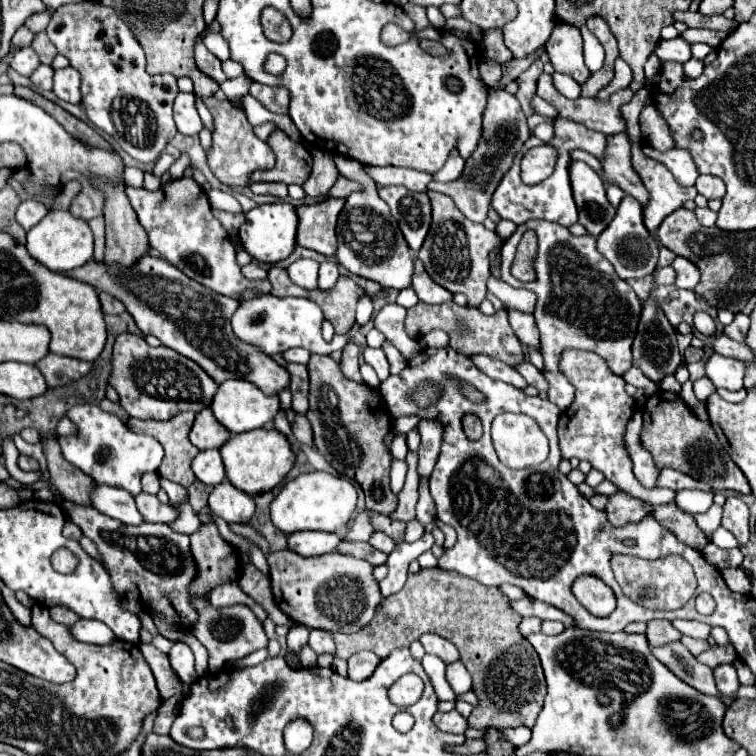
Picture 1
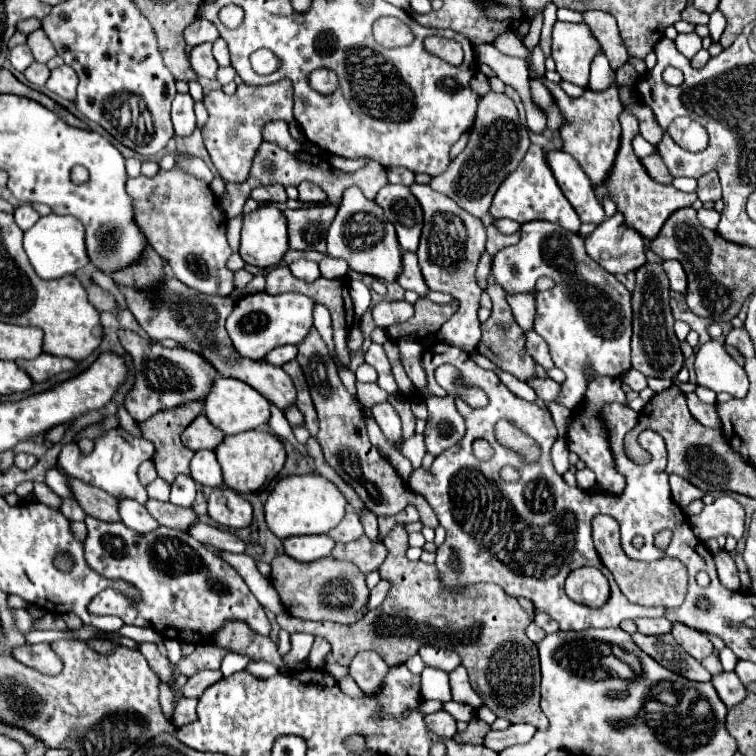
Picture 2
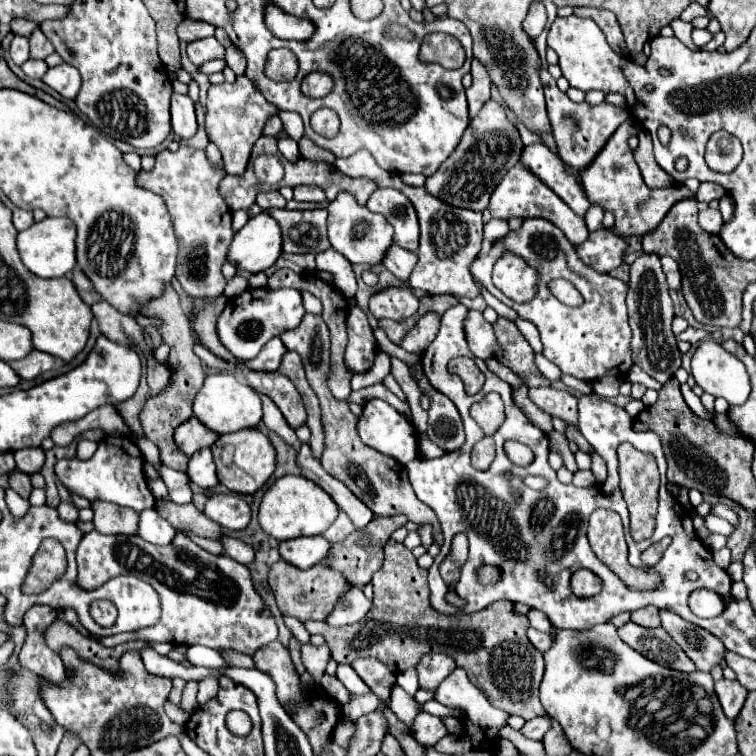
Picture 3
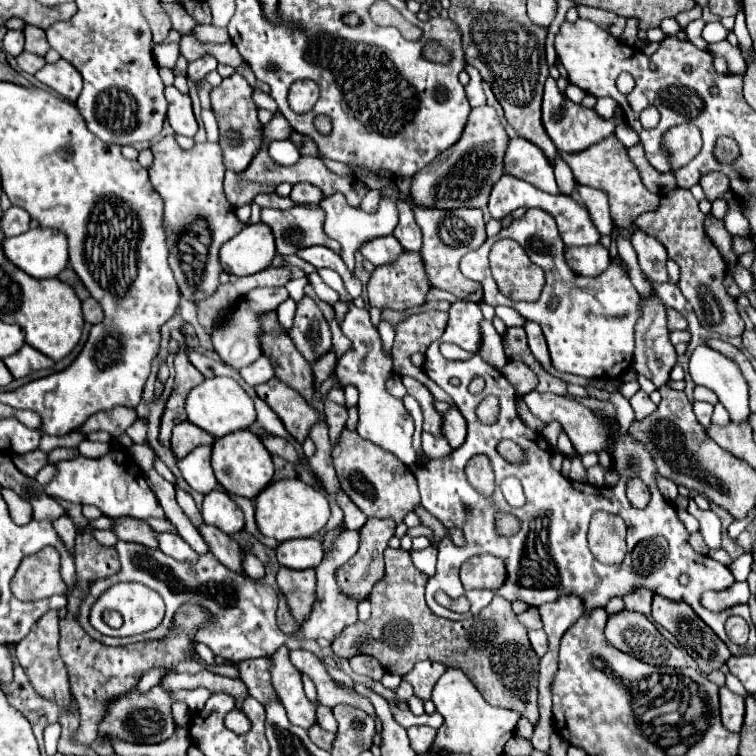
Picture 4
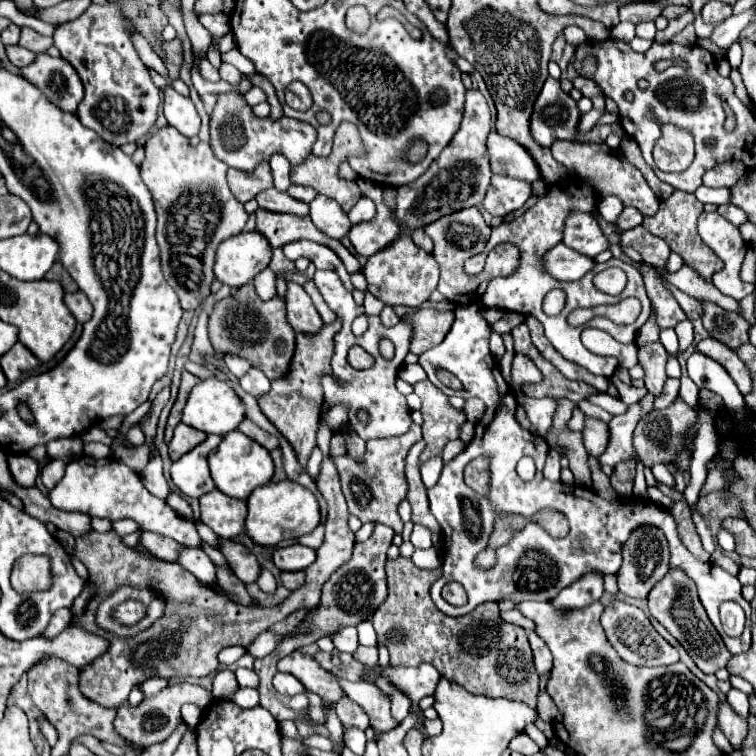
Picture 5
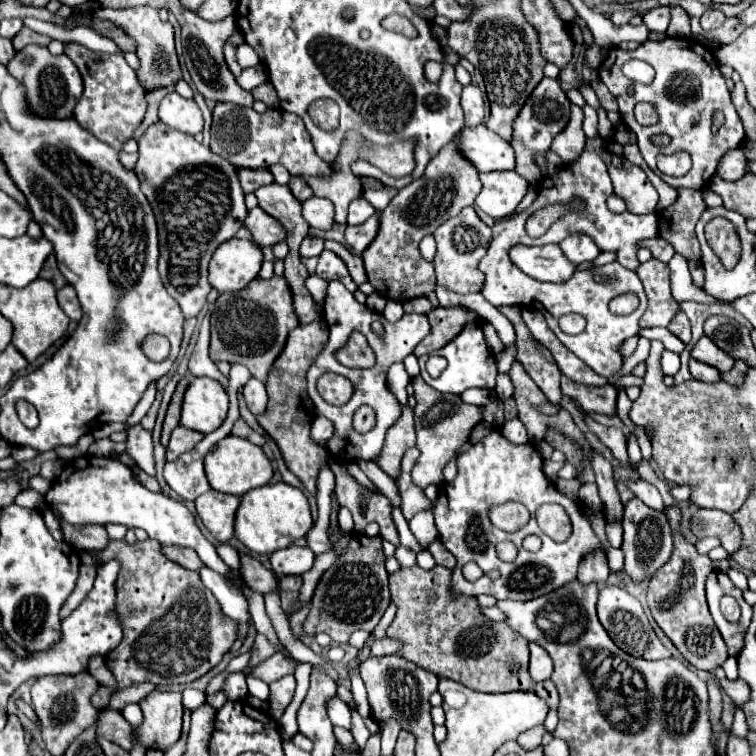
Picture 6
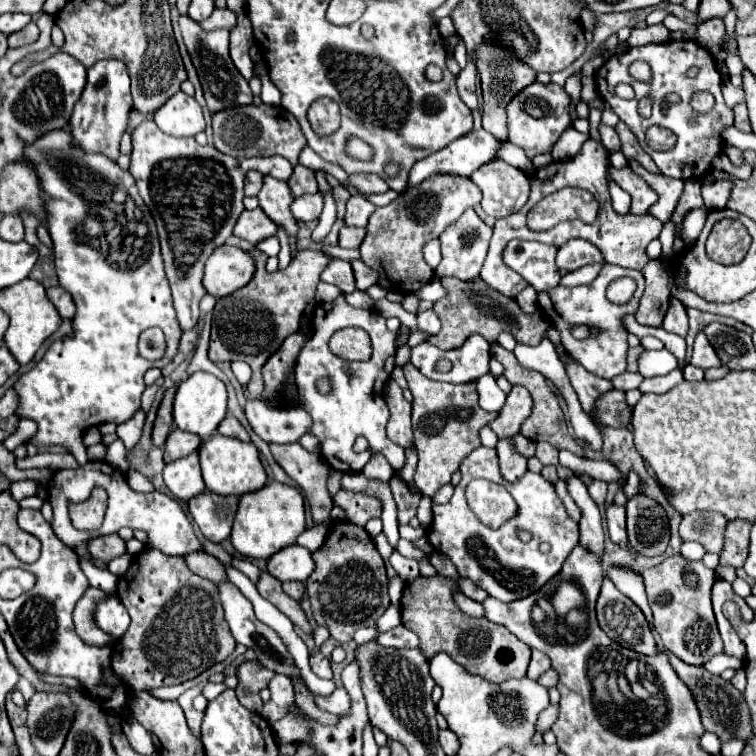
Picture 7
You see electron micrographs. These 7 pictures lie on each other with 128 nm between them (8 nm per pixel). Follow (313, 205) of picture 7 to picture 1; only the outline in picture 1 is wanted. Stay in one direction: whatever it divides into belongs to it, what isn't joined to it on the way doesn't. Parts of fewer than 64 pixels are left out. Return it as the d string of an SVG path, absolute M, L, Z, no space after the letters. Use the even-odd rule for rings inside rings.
M335 155L334 162L339 171L346 171L348 179L359 182L362 190L352 192L344 204L344 210L338 218L338 250L336 260L340 266L344 266L350 274L374 280L382 284L384 288L408 288L414 272L414 260L410 254L410 248L400 232L400 228L394 224L394 218L388 210L388 204L378 196L376 182L362 169L362 164L357 160L344 155ZM370 242L374 248L370 248Z

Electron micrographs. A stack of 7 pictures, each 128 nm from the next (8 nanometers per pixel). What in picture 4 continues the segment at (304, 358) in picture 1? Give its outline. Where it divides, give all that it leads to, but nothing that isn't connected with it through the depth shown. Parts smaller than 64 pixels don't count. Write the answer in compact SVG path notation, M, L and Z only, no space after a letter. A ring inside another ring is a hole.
M292 298L284 300L280 306L278 306L278 320L282 324L284 330L290 330L292 326L292 318L294 318L294 310L296 310L296 302ZM260 356L260 358L258 358L256 362L252 362L248 368L242 368L242 370L240 370L240 376L244 378L244 382L246 382L248 386L256 388L256 386L260 386L260 384L266 384L266 382L274 376L274 370L272 370L268 358Z

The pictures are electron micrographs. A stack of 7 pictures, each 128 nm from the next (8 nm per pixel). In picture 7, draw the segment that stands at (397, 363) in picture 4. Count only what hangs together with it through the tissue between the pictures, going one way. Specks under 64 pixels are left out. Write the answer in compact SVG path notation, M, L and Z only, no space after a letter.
M480 276L470 282L464 282L458 278L440 278L440 282L448 292L446 298L434 304L434 310L442 320L442 330L436 336L428 338L428 342L438 346L440 350L460 348L470 334L480 334L488 342L494 342L500 332L510 332L518 344L528 344L528 346L540 344L548 328L548 318L526 314L514 298L502 296L500 292L492 290L488 284L484 284Z

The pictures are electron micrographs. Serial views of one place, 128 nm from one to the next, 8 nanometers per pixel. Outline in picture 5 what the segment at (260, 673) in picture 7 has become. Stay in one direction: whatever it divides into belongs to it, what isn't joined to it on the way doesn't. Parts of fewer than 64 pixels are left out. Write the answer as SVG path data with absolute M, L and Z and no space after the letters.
M298 650L284 656L278 662L278 672L296 676L304 684L306 690L320 692L320 696L328 696L328 700L332 700L332 702L336 702L344 694L336 682L336 678L330 672L326 672L312 656L302 654Z

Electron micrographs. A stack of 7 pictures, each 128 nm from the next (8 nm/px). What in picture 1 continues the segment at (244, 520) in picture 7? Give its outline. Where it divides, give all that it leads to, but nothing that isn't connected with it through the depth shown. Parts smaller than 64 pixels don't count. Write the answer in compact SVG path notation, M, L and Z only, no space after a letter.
M308 472L284 484L280 494L270 504L270 518L286 536L304 530L338 532L348 524L356 508L356 488L348 478L332 476L328 472Z

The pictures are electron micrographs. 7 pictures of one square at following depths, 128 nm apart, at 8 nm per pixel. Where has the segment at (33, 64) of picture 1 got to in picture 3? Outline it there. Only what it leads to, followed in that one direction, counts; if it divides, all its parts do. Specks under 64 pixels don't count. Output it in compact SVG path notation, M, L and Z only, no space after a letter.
M18 34L14 36L10 44L10 56L18 66L28 60L28 38L26 36L18 36Z

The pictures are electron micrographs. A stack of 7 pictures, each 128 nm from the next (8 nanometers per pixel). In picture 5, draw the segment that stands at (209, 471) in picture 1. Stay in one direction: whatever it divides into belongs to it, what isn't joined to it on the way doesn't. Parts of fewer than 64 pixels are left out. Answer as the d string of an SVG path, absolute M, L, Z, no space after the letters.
M210 434L202 444L198 444L192 452L186 452L180 460L176 460L170 468L172 482L178 490L188 498L200 498L202 494L214 490L214 480L208 472L206 456L212 448L222 442L222 436Z

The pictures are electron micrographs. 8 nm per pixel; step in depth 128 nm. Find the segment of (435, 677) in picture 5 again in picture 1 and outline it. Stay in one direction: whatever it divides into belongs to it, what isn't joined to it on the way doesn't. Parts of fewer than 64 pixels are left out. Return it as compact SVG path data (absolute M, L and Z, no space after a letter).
M424 634L424 636L420 636L420 642L422 642L422 646L428 654L434 654L434 656L442 658L444 664L452 664L452 662L460 660L456 646L448 640L436 636L436 634Z

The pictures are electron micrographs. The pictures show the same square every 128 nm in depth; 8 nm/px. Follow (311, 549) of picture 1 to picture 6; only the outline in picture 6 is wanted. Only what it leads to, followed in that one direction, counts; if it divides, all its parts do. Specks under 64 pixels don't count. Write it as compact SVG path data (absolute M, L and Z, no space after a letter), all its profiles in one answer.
M288 546L270 556L272 572L276 576L302 576L314 566L314 552L302 546Z

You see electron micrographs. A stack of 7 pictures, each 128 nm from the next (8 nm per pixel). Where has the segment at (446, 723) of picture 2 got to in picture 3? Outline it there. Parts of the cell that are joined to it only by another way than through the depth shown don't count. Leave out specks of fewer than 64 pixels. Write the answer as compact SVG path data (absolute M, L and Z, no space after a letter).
M420 712L420 714L414 718L414 722L412 722L412 726L410 726L410 732L412 732L414 740L416 740L418 744L426 746L426 748L434 746L442 736L448 734L448 730L444 728L442 720L436 718L436 716L430 716L430 714L426 714L426 712Z

